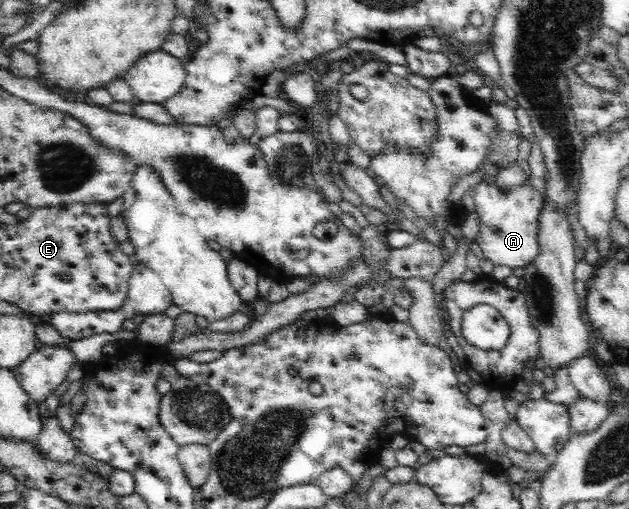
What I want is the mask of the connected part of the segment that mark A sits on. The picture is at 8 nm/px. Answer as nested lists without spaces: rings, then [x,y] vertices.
[[[489,178],[475,186],[475,209],[481,217],[481,232],[476,241],[484,257],[494,265],[526,268],[543,252],[539,229],[546,201],[527,183],[512,193],[502,193],[494,181],[495,178]]]

